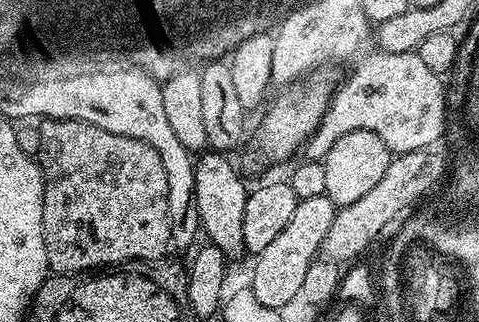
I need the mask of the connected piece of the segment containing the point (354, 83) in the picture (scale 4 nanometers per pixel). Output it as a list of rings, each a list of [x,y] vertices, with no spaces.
[[[373,49],[353,65],[348,80],[335,88],[320,128],[306,144],[307,158],[323,160],[334,141],[351,131],[369,131],[382,137],[392,153],[416,151],[439,144],[444,135],[444,122],[448,119],[444,82],[441,76],[430,73],[416,51],[394,53]]]

